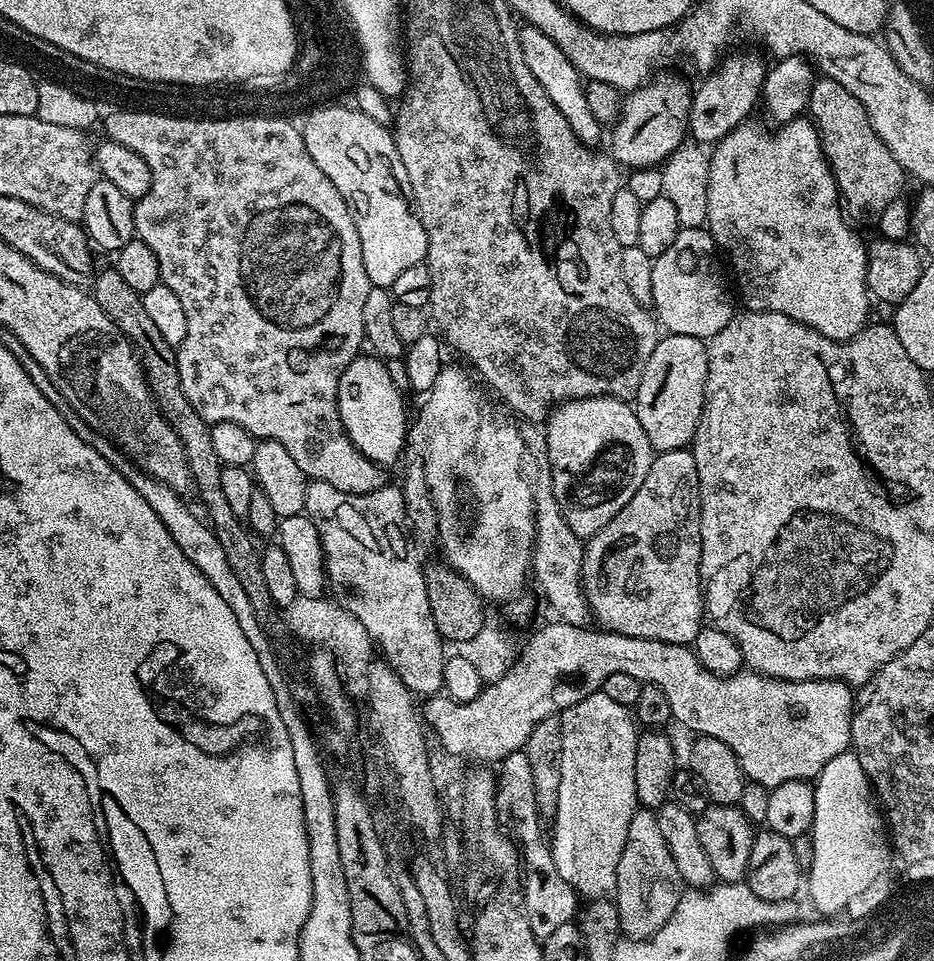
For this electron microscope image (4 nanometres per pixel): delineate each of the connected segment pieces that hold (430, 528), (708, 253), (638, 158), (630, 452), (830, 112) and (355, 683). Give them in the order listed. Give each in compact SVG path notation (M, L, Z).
M452 366L443 368L438 374L438 382L434 382L432 391L423 397L424 405L421 406L420 413L411 421L406 437L408 465L404 468L404 484L402 483L404 505L408 508L408 515L415 531L417 528L420 532L433 532L436 535L436 544L440 547L441 554L444 555L441 556L443 563L449 564L458 574L462 574L462 578L466 578L466 582L472 584L477 595L488 602L489 600L508 602L525 591L524 583L530 580L532 571L532 548L536 545L536 515L534 514L532 486L522 467L522 457L525 455L524 440L520 436L520 428L512 425L486 397L480 396L479 390L476 389L477 381L474 379L473 373L467 367L464 368L452 368Z
M683 228L673 245L653 259L651 303L657 321L669 333L708 340L732 320L734 307L728 300L716 256L716 247L707 229Z
M668 72L665 76L656 74L649 79L648 83L627 93L619 105L619 115L611 125L612 129L612 148L610 155L617 164L625 169L634 168L655 168L663 165L674 150L678 150L680 145L685 143L688 136L688 115L692 105L693 89L688 88L688 84L680 76Z
M591 396L557 404L546 421L544 437L548 443L554 498L558 498L558 506L570 530L581 538L602 530L602 526L606 526L606 522L610 522L610 518L634 498L634 490L642 486L642 478L646 478L652 465L654 450L646 438L646 430L642 430L642 422L638 422L635 407L614 396Z
M818 78L812 84L806 112L820 135L820 145L824 147L824 156L836 179L843 207L849 213L879 217L880 212L901 195L900 187L906 181L906 173L886 142L878 138L862 102L858 102L846 86Z
M297 602L286 612L286 622L289 631L308 642L312 642L319 637L326 636L332 645L331 649L339 663L343 666L341 677L343 678L345 691L351 698L367 699L369 692L369 666L374 659L374 645L369 638L369 632L358 621L354 615L343 611L337 603L324 604L325 602Z

